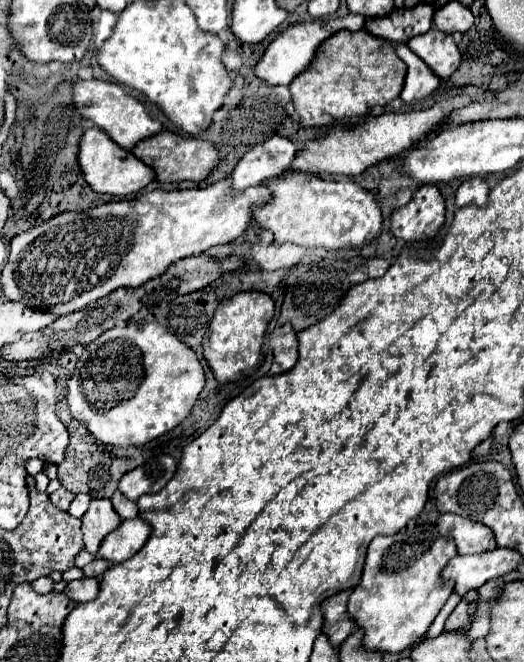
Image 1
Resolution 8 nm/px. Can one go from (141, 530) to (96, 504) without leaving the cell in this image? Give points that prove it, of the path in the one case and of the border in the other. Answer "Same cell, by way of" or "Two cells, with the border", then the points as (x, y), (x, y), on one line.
Two cells, with the border (96, 557), (103, 539), (121, 525), (122, 520)

